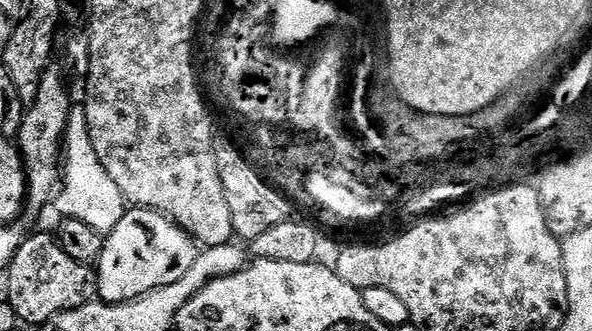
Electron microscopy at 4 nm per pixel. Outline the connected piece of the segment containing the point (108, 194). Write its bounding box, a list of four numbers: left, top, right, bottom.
[54,109,126,233]

